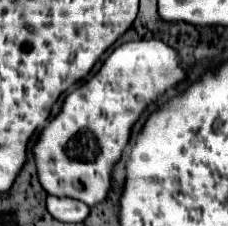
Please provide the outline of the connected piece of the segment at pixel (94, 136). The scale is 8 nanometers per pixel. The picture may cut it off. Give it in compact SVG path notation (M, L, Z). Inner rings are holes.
M159 39L119 45L89 81L67 95L61 113L41 131L33 155L43 189L49 195L79 199L89 207L101 203L111 189L113 167L121 159L141 113L167 89L183 83L185 77L177 51ZM91 143L97 143L93 161Z

